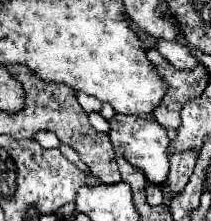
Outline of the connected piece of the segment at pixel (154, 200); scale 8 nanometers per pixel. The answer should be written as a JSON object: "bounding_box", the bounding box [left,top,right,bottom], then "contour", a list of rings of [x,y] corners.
{"bounding_box":[147,183,163,205],"contour":[[[147,183],[147,203],[149,205],[163,205],[163,193],[155,183]]]}

